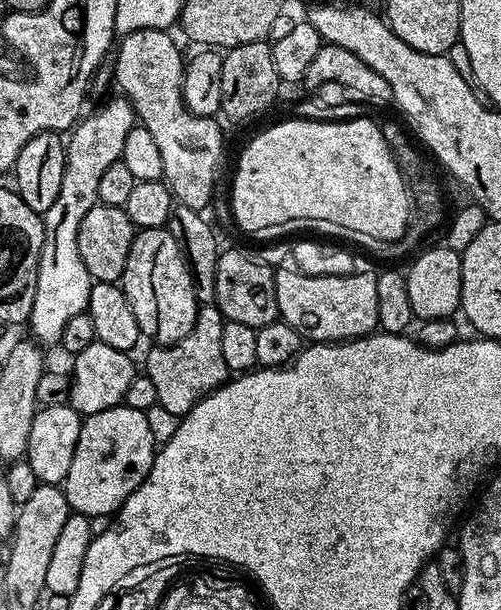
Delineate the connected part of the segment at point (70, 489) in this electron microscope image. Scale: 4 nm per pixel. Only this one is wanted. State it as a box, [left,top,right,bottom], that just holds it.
[61,406,157,516]

